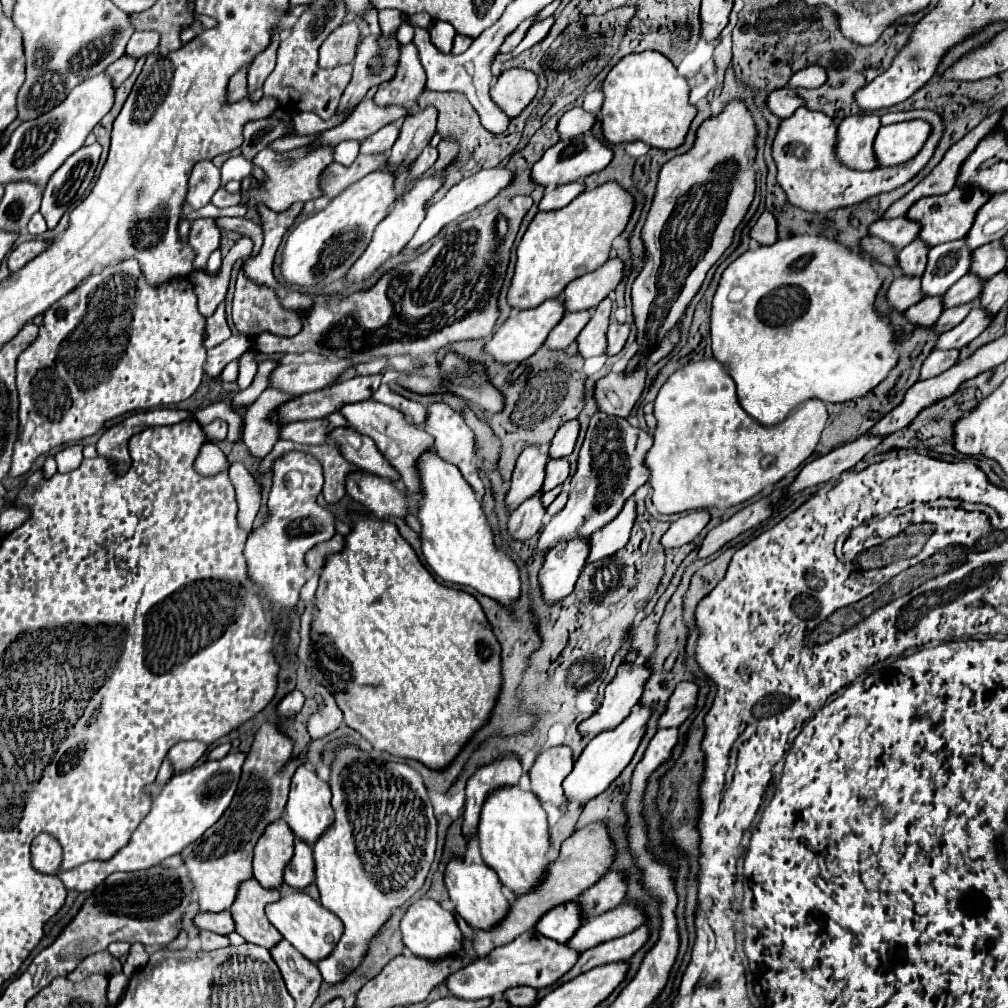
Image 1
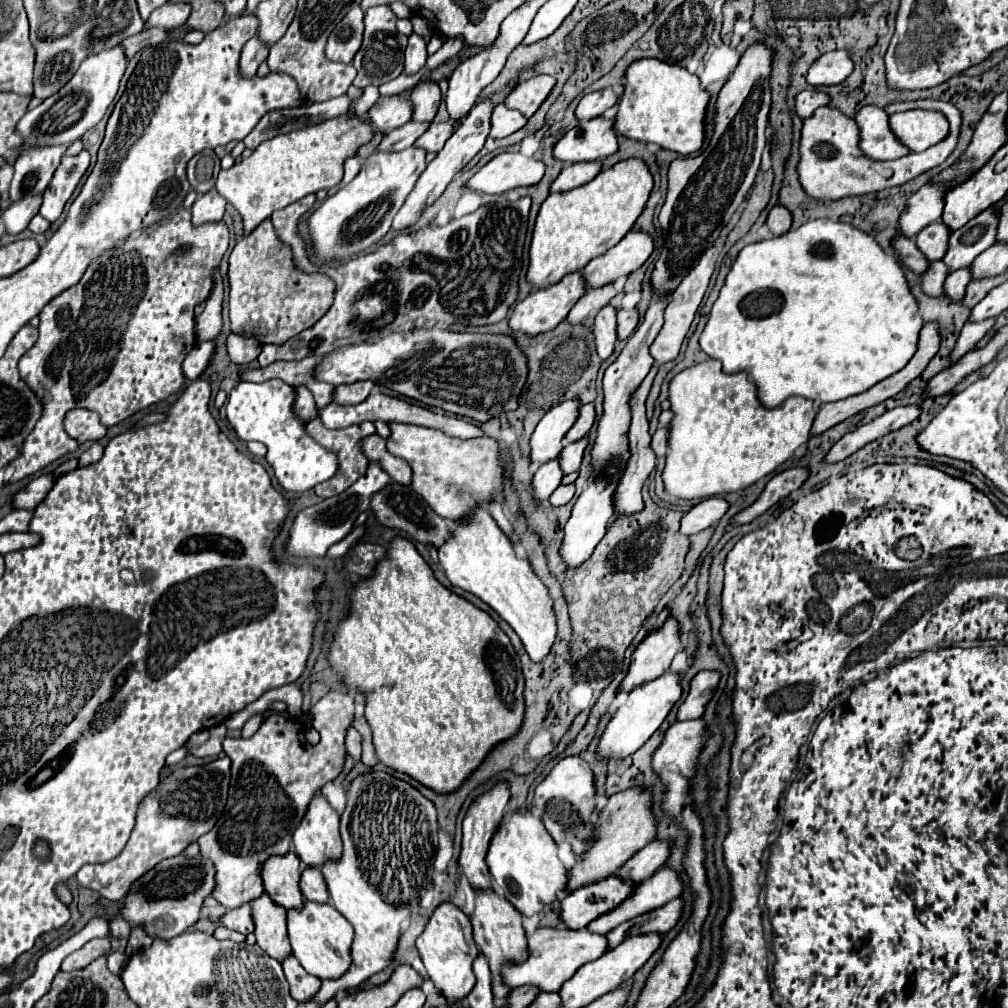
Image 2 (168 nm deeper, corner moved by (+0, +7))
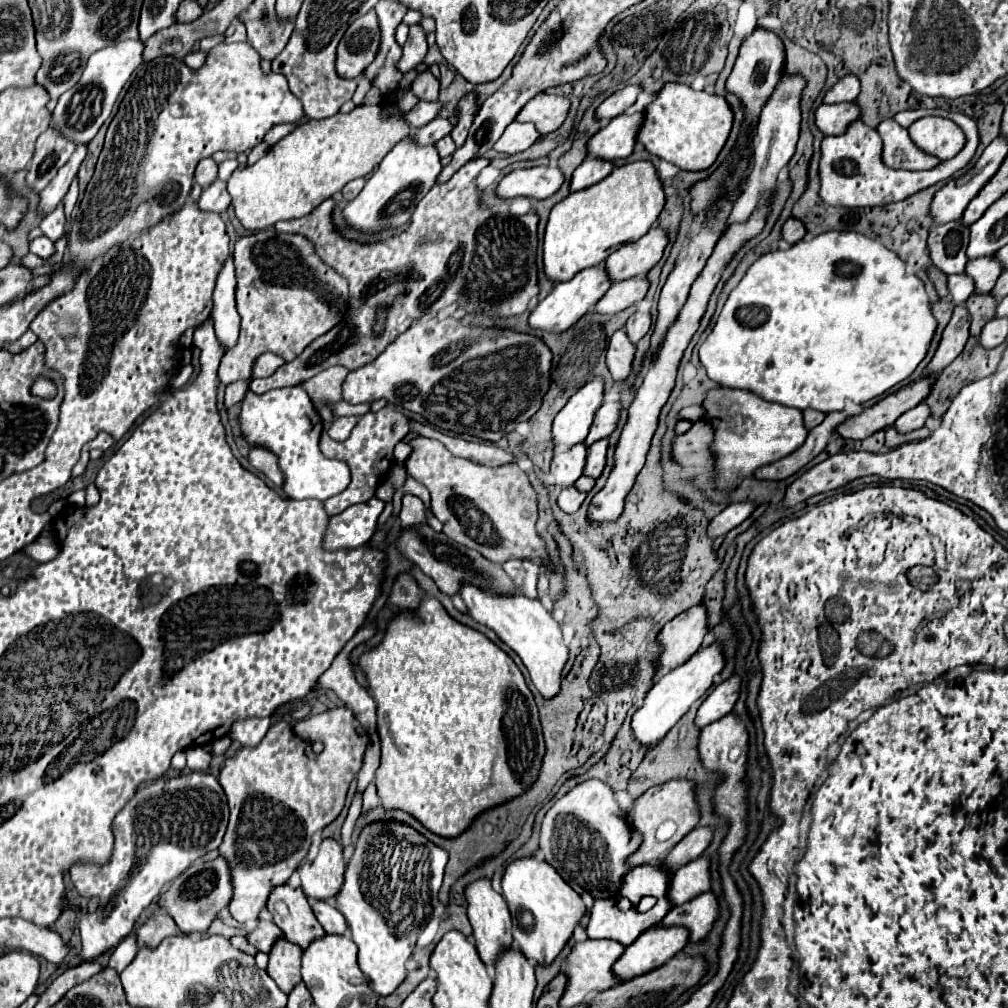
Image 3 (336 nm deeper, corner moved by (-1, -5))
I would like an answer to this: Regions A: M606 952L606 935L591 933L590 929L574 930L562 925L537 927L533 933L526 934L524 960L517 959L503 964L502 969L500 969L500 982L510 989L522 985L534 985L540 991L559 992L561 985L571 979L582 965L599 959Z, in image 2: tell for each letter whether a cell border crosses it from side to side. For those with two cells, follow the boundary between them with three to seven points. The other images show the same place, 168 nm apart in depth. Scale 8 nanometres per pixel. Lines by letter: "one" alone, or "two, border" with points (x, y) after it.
A: one

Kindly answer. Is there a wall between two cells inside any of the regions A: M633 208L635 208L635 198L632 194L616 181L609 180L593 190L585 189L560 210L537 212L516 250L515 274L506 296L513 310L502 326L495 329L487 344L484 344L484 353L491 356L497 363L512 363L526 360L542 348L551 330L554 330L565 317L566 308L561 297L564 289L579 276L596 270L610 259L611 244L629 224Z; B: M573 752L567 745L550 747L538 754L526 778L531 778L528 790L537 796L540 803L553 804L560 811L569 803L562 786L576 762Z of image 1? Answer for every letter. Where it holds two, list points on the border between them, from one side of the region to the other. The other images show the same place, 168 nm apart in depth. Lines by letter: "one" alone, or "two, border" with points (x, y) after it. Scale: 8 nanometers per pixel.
A: two, border (560, 296), (545, 299), (534, 307), (513, 309)
B: one

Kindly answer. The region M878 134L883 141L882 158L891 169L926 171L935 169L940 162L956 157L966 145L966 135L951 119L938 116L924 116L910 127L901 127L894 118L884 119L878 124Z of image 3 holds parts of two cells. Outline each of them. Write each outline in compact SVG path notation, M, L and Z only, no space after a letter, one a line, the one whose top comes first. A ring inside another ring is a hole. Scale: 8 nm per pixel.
M924 116L907 128L912 141L941 162L956 157L966 145L964 130L945 117Z
M894 118L884 119L878 124L878 134L883 141L882 158L891 169L907 171L926 171L935 169L941 162L920 149L912 141L908 128L901 127Z

